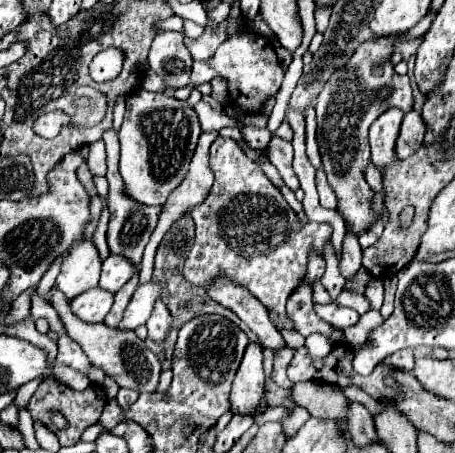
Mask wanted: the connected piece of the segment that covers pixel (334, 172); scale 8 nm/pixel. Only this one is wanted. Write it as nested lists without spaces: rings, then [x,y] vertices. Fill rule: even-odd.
[[[393,39],[369,41],[357,47],[345,67],[337,69],[329,83],[315,99],[317,111],[317,145],[321,149],[321,163],[331,189],[337,195],[337,213],[345,219],[351,233],[365,233],[377,223],[373,211],[373,189],[365,181],[365,167],[369,165],[369,127],[385,111],[397,107],[403,113],[413,109],[413,93],[407,75],[397,75],[389,63]],[[343,83],[357,83],[355,89],[341,89]]]

